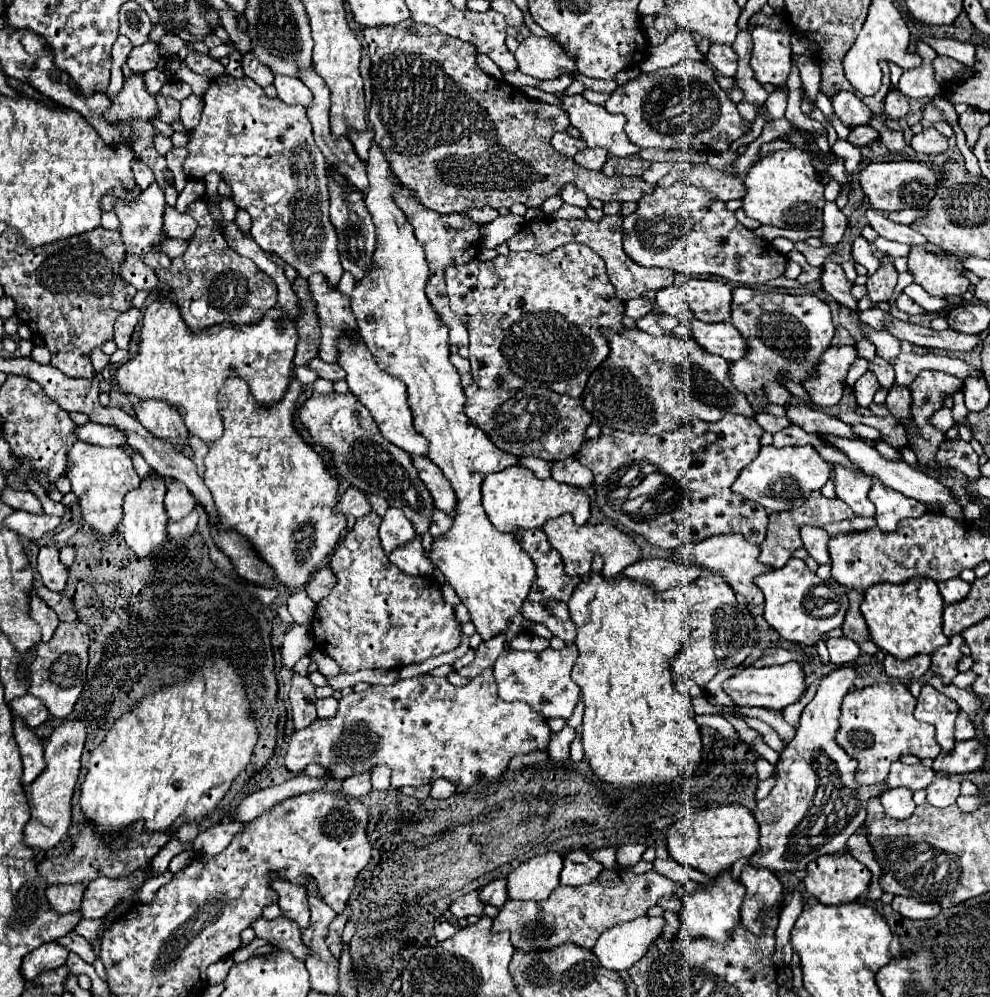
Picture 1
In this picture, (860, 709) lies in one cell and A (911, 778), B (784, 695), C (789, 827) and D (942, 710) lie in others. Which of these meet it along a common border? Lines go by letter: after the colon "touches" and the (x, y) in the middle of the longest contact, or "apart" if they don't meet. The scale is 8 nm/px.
A: touches (889, 768)
B: apart
C: touches (846, 751)
D: touches (929, 723)

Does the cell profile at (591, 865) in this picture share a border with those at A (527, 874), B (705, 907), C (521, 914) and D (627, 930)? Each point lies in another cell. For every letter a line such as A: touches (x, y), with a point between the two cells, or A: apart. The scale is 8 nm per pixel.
A: touches (561, 870)
B: apart
C: touches (582, 884)
D: apart

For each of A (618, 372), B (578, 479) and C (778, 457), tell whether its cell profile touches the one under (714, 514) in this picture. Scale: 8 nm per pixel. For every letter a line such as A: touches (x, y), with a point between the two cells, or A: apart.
A: touches (684, 425)
B: touches (586, 468)
C: touches (741, 494)

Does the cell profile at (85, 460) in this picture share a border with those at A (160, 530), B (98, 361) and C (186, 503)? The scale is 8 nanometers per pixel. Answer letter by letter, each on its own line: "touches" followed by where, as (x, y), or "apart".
A: touches (123, 502)
B: apart
C: apart

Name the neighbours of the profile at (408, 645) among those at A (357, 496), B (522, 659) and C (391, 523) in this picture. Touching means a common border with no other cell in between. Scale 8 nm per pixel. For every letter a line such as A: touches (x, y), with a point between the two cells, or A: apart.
A: touches (364, 515)
B: apart
C: touches (379, 538)

